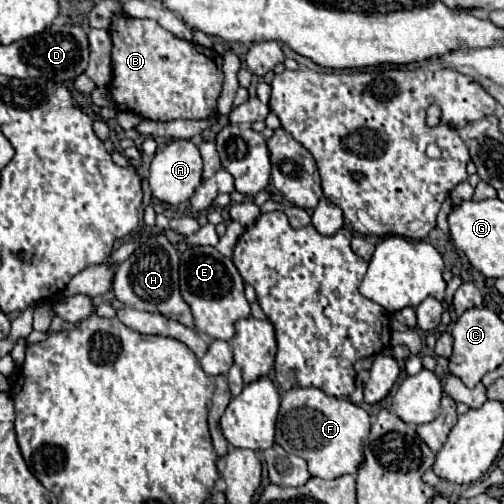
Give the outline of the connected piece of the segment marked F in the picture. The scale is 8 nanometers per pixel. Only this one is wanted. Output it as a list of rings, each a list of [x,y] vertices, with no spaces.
[[[291,388],[289,392],[285,392],[281,396],[281,408],[279,408],[275,428],[277,428],[275,442],[281,448],[285,448],[289,454],[301,456],[307,462],[311,476],[317,476],[323,480],[333,480],[343,474],[355,474],[357,468],[361,466],[363,440],[369,436],[371,418],[361,406],[353,404],[349,398],[335,398],[335,396],[325,394],[319,388]]]

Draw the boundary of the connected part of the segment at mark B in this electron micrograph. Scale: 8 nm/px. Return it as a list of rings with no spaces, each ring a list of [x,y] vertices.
[[[115,14],[109,26],[113,38],[113,80],[109,92],[121,110],[131,110],[147,120],[167,122],[177,118],[199,120],[213,114],[223,86],[223,58],[215,50],[207,50],[195,42],[175,38],[155,20],[137,20],[127,14]]]

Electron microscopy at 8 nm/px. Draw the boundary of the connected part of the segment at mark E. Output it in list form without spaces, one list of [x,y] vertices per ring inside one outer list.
[[[187,246],[181,250],[179,290],[191,308],[195,330],[201,336],[229,342],[235,336],[235,322],[251,316],[239,270],[213,246]]]

